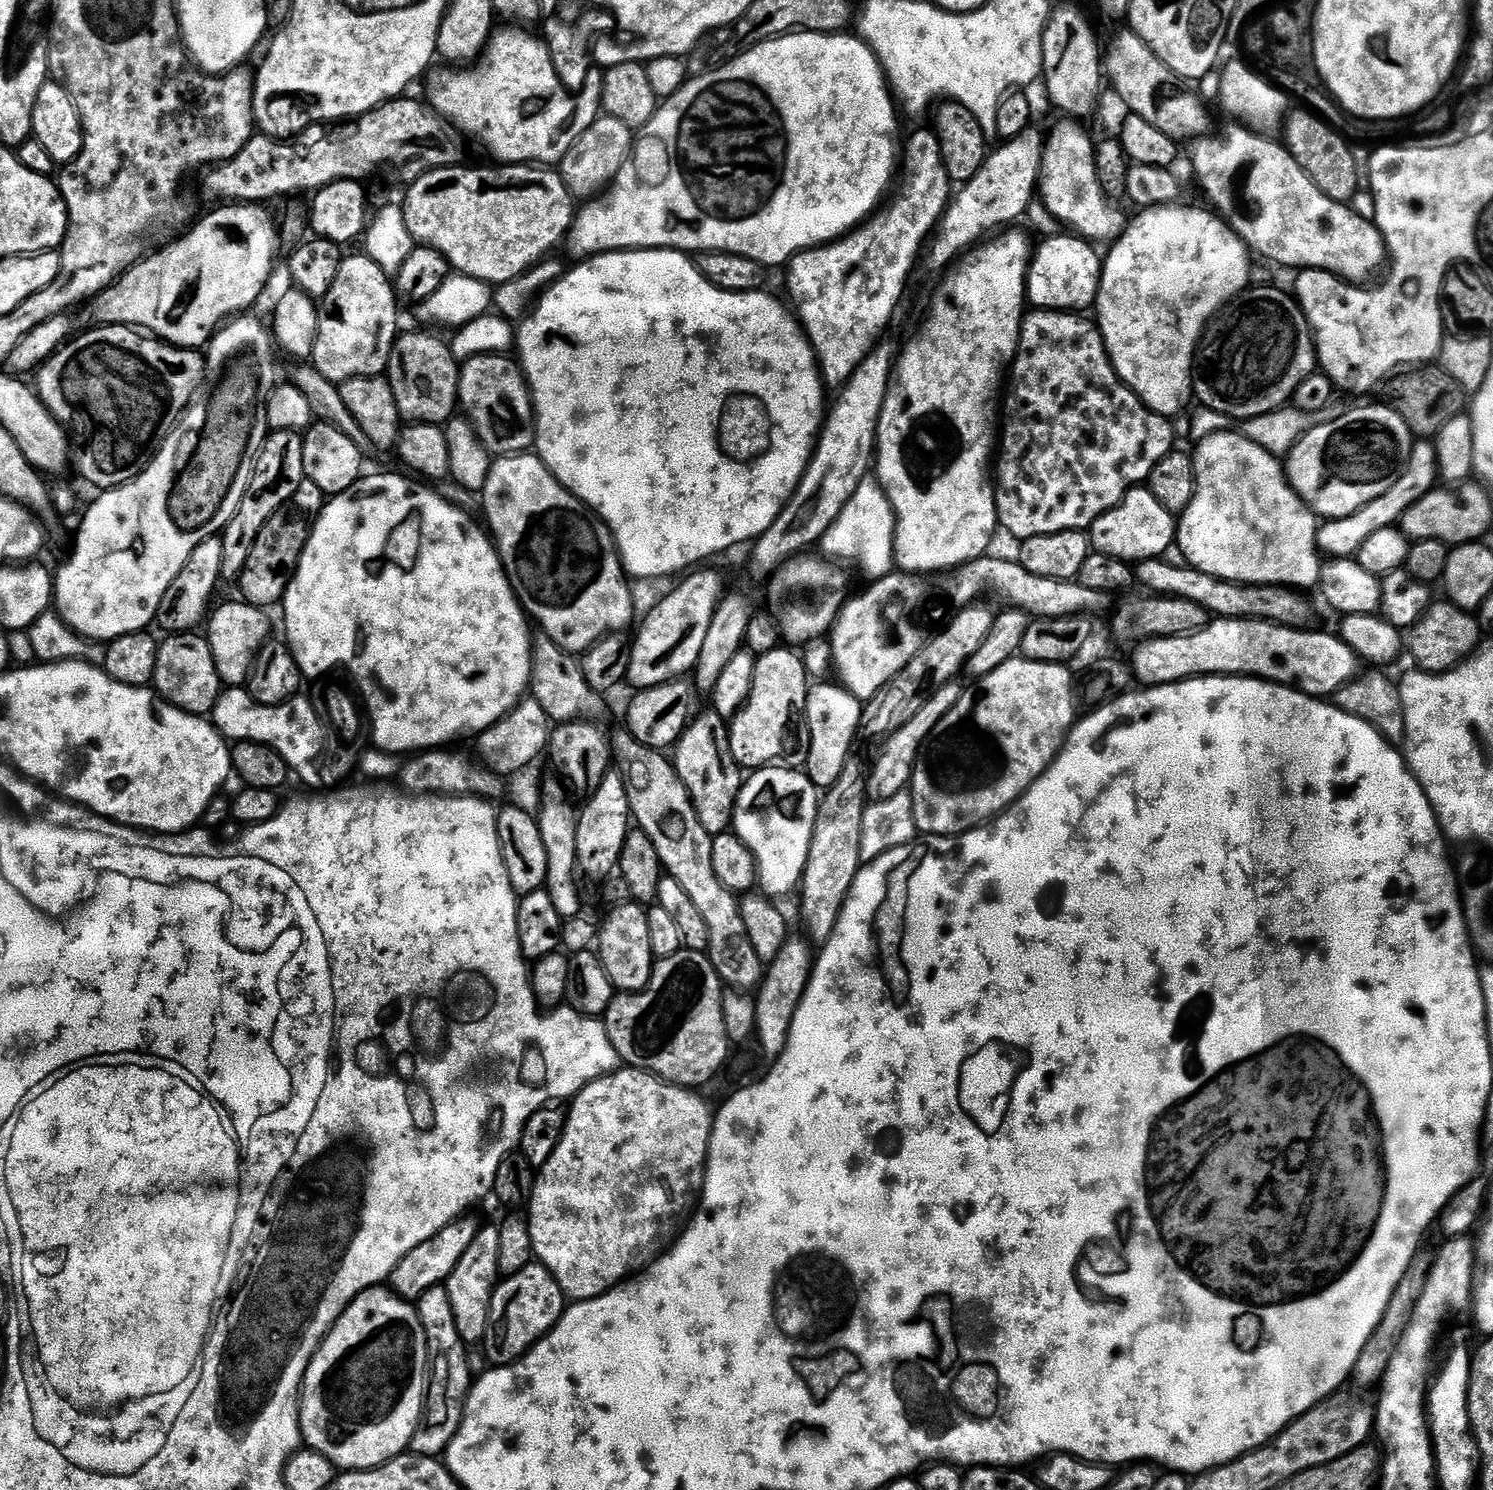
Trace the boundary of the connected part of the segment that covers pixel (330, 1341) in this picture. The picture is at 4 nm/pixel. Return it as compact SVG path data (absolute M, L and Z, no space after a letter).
M384 1286L367 1288L358 1298L354 1298L336 1320L336 1325L329 1330L324 1337L320 1348L314 1354L310 1366L304 1375L304 1387L300 1398L300 1434L303 1443L313 1452L321 1452L337 1469L350 1472L364 1472L368 1468L380 1468L383 1464L389 1464L395 1456L405 1455L408 1443L418 1436L420 1421L424 1418L424 1409L428 1398L428 1386L430 1383L430 1364L428 1368L428 1348L430 1341L428 1331L422 1326L417 1305L404 1299L395 1291Z

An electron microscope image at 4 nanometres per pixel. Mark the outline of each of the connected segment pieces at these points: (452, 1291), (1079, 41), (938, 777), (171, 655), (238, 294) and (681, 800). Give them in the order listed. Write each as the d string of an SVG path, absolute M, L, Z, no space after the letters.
M481 1227L474 1242L470 1242L470 1250L462 1254L458 1266L454 1266L446 1281L450 1306L454 1310L457 1337L461 1341L464 1339L468 1344L483 1345L488 1334L488 1326L492 1319L492 1295L495 1294L497 1283L502 1276L498 1266L499 1233L499 1227Z
M1057 7L1048 17L1048 25L1042 38L1044 51L1043 83L1048 83L1048 96L1056 108L1061 108L1070 118L1084 118L1097 111L1102 95L1102 56L1100 44L1092 24L1076 8Z
M1013 658L998 670L979 677L968 693L938 722L919 754L912 771L910 793L917 833L930 836L958 836L1008 811L1017 798L1039 778L1054 761L1072 725L1078 719L1078 696L1072 676L1062 664Z
M172 634L158 644L158 662L154 666L152 684L167 704L181 708L195 716L207 717L216 708L222 691L218 666L214 666L214 654L207 639L200 634Z
M259 203L224 207L228 208L216 208L196 225L193 223L183 235L176 238L181 240L173 244L165 243L159 250L153 251L156 252L153 256L152 253L145 255L143 260L133 264L110 287L105 288L91 301L92 316L96 319L93 321L100 326L126 324L137 330L149 328L153 337L178 348L203 349L227 316L246 311L263 294L272 276L272 263L276 260L278 228L272 225L272 216L264 209L267 207Z
M620 726L616 733L611 733L610 747L615 771L620 773L626 786L628 795L628 810L635 827L642 829L654 842L654 850L658 850L658 858L664 864L667 875L676 879L678 886L690 894L690 902L698 909L698 914L706 921L706 930L710 930L710 942L706 953L708 960L714 966L714 970L720 976L725 985L733 986L738 990L752 990L759 985L762 979L762 962L746 934L746 922L742 922L740 913L740 900L737 893L731 892L722 882L718 882L718 874L714 874L714 858L712 857L711 834L698 822L698 814L692 805L690 794L682 782L682 778L676 772L676 765L668 760L663 751L646 746L634 738L627 727Z

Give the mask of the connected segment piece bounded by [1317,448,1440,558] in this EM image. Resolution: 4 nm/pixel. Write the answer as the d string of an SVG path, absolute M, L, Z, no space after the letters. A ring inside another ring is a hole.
M1430 448L1424 454L1414 452L1411 456L1411 462L1408 463L1407 470L1400 476L1399 482L1382 498L1366 505L1362 511L1355 512L1352 516L1327 521L1324 525L1321 525L1317 533L1317 545L1327 555L1334 558L1350 558L1357 555L1363 542L1366 542L1371 534L1380 529L1393 527L1400 519L1403 519L1406 510L1414 502L1423 498L1426 493L1433 491L1437 483L1435 480L1438 480L1439 476L1435 449ZM1396 504L1400 504L1400 508L1396 508Z

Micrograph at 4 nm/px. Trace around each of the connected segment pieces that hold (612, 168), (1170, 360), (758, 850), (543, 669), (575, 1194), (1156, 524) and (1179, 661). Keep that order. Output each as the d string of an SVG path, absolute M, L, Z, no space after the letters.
M601 115L576 139L576 144L558 165L558 171L564 177L568 191L580 202L603 193L628 161L633 143L633 129L618 122L618 118Z
M1177 202L1145 208L1127 221L1124 233L1109 247L1112 249L1108 257L1107 254L1103 257L1100 290L1094 305L1095 323L1120 380L1151 412L1165 418L1178 415L1187 406L1188 399L1193 399L1194 365L1202 337L1213 323L1212 315L1223 304L1231 305L1249 287L1248 279L1252 276L1250 249L1232 230L1231 224L1215 211L1203 212L1200 208L1183 208L1182 205Z
M769 766L753 771L752 776L743 781L736 799L736 812L732 815L732 828L739 840L746 842L756 858L758 869L758 888L769 898L784 896L787 892L795 893L804 879L804 867L810 854L814 838L814 826L822 799L821 789L809 778L807 771L787 766Z
M543 634L535 637L532 646L532 682L531 699L546 710L549 721L572 722L577 718L596 718L604 708L605 697L592 689L586 682L584 672L580 668L580 660L573 653L566 652L553 644L549 636Z
M624 1066L590 1082L571 1101L572 1109L570 1107L567 1109L562 1138L554 1154L550 1154L548 1161L538 1170L532 1196L526 1205L526 1219L535 1259L547 1268L548 1273L558 1282L558 1286L569 1301L593 1300L606 1294L629 1274L643 1269L649 1261L661 1255L677 1239L686 1217L697 1207L698 1193L704 1186L704 1170L708 1167L708 1147L712 1137L714 1112L713 1109L708 1109L707 1102L699 1096L700 1094L699 1091L682 1088L679 1084L670 1084L652 1072L643 1072L640 1068Z
M1137 486L1131 488L1124 496L1124 500L1118 506L1111 508L1106 514L1102 514L1090 529L1090 539L1093 549L1102 554L1110 554L1119 560L1129 562L1139 562L1141 560L1154 560L1165 555L1164 552L1168 547L1176 544L1176 529L1178 520L1173 513L1166 510L1166 506L1162 506L1162 502L1158 502L1158 498L1154 498L1154 494L1147 486Z
M1213 619L1200 632L1194 633L1192 636L1154 636L1150 640L1141 640L1139 644L1131 649L1132 660L1130 659L1130 667L1132 675L1141 685L1155 686L1158 684L1177 684L1180 680L1190 680L1194 676L1251 676L1257 680L1271 680L1274 684L1284 684L1287 688L1297 688L1300 692L1304 692L1307 696L1315 696L1317 698L1335 697L1336 691L1342 685L1348 683L1357 675L1358 657L1353 652L1350 645L1341 640L1339 635L1328 632L1316 632L1317 630L1305 630L1302 628L1287 628L1281 624L1271 624L1265 620L1222 620Z

